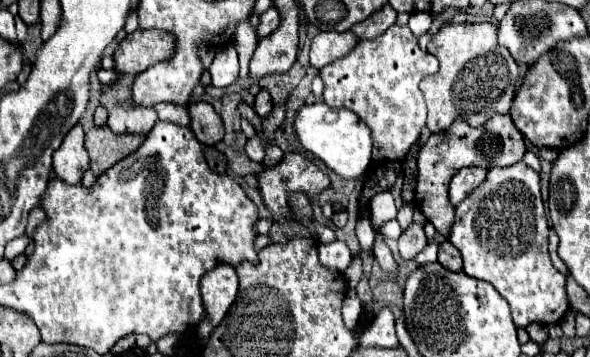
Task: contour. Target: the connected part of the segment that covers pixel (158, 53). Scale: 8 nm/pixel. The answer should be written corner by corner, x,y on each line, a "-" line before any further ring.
136,30
128,34
116,54
116,70
120,74
140,74
152,64
170,60
176,48
176,36
164,30

